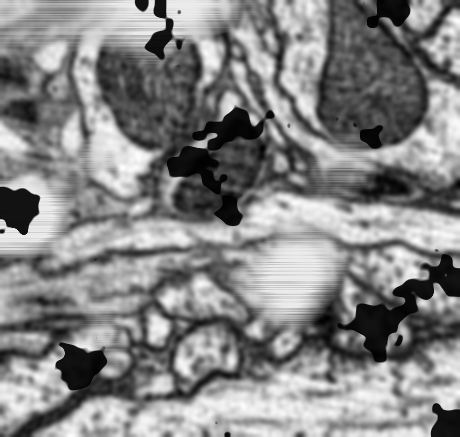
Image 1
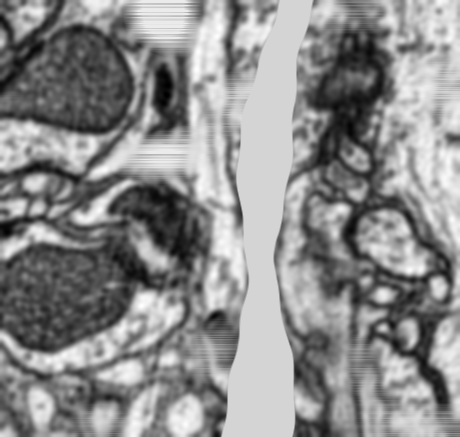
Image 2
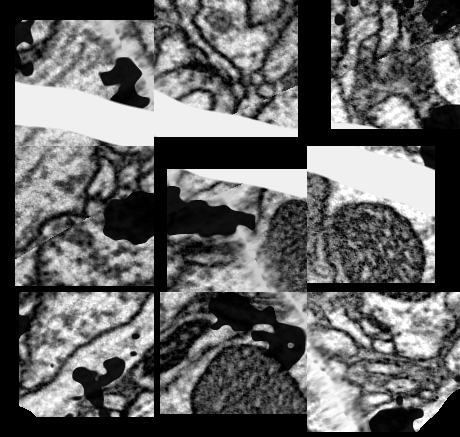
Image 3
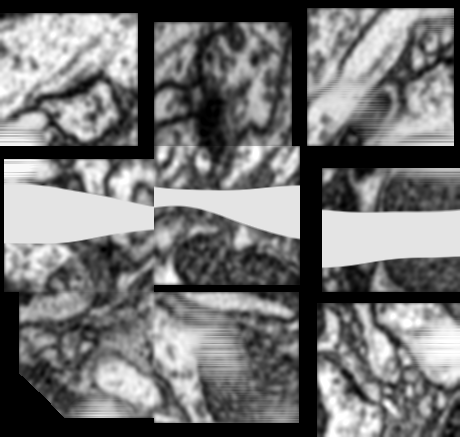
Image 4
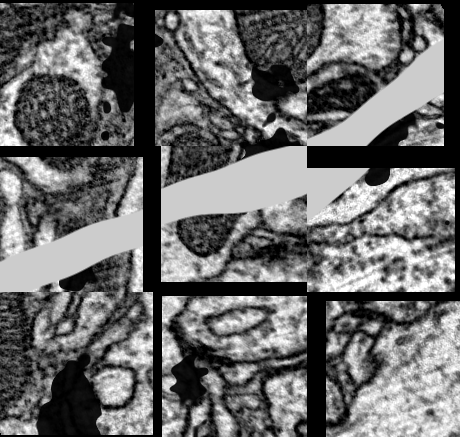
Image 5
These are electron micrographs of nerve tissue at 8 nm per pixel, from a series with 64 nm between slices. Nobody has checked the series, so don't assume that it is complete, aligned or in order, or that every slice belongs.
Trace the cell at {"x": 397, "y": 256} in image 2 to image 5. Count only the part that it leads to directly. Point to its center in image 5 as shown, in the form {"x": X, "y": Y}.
{"x": 295, "y": 396}

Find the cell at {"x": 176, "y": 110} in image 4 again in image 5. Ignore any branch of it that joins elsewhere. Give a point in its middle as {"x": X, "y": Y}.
{"x": 355, "y": 355}

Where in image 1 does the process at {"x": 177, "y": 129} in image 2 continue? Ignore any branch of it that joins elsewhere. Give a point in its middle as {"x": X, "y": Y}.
{"x": 301, "y": 180}

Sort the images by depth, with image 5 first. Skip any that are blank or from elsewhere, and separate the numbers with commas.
5, 3, 4, 1, 2

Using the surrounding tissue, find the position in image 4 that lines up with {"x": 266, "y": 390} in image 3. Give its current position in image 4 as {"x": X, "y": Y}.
{"x": 430, "y": 272}

